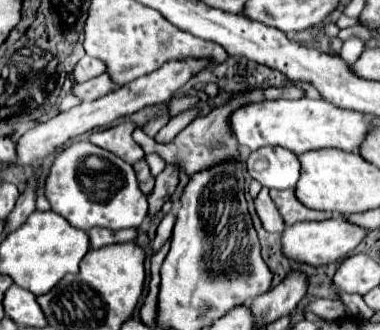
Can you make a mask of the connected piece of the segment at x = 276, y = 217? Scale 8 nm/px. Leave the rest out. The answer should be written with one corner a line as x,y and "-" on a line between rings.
262,188
260,194
256,196
254,200
254,206
256,206
256,212
262,220
262,226
268,230
268,232
282,232
284,230
284,220
278,212
278,208
274,206
274,202
270,200
268,196
268,190

